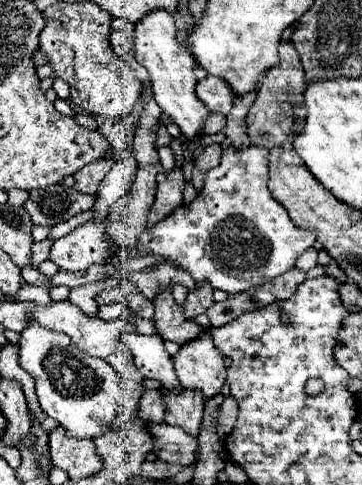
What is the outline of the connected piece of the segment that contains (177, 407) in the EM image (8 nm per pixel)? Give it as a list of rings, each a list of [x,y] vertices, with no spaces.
[[[161,389],[165,395],[165,421],[173,427],[181,427],[185,433],[197,437],[201,429],[201,419],[203,419],[203,405],[205,399],[201,393],[195,391],[183,391],[183,393],[169,393]]]

